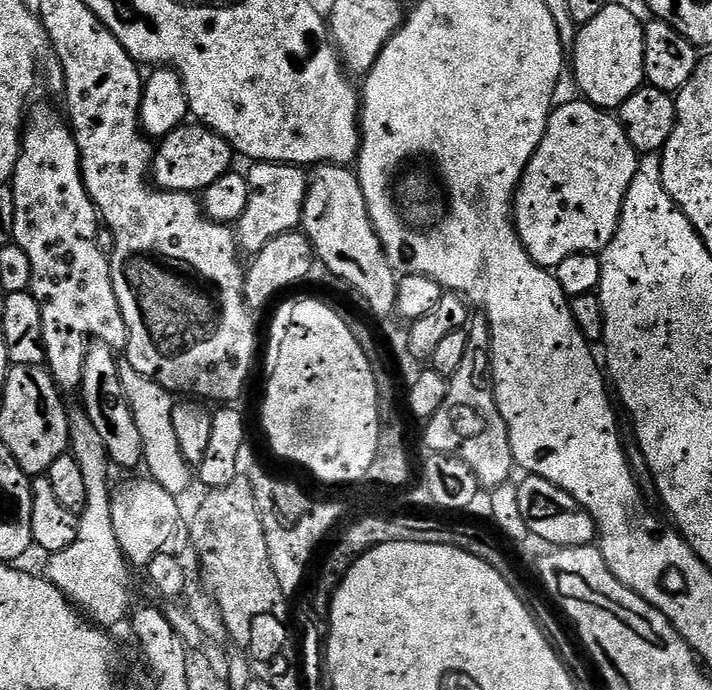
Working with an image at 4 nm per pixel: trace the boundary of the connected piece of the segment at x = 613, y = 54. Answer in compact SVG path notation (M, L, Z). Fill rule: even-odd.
M610 2L598 14L598 18L590 18L576 33L574 51L571 53L570 64L576 67L576 84L580 87L579 95L597 104L605 110L618 110L645 83L644 78L644 24L628 8L616 2Z

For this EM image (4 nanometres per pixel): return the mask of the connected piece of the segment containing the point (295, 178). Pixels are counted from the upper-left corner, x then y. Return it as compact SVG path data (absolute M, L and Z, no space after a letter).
M257 161L247 169L250 199L247 210L236 223L237 243L246 254L260 252L268 241L286 232L295 231L303 221L305 195L309 177L299 165Z

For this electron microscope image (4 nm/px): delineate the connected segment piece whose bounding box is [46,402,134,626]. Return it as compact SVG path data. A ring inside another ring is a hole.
M80 402L68 408L68 439L70 455L82 466L82 478L86 478L86 506L79 512L80 525L78 538L66 546L66 550L51 553L47 557L48 572L46 579L68 600L71 600L89 621L100 626L127 621L133 611L132 573L129 559L114 534L113 515L111 513L112 488L108 484L110 459L106 445L97 427L90 420L90 414Z

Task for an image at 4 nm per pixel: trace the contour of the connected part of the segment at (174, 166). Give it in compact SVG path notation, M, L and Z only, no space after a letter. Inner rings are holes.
M185 122L159 141L152 158L150 180L161 192L203 194L218 178L233 171L232 156L234 149L214 129L199 122Z

